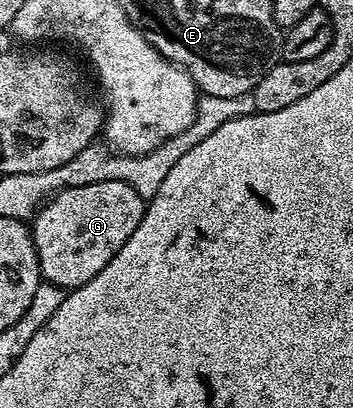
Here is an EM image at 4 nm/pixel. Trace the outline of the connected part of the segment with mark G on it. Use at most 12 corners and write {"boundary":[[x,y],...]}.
{"boundary":[[123,181],[68,187],[31,219],[42,280],[87,285],[139,229]]}

